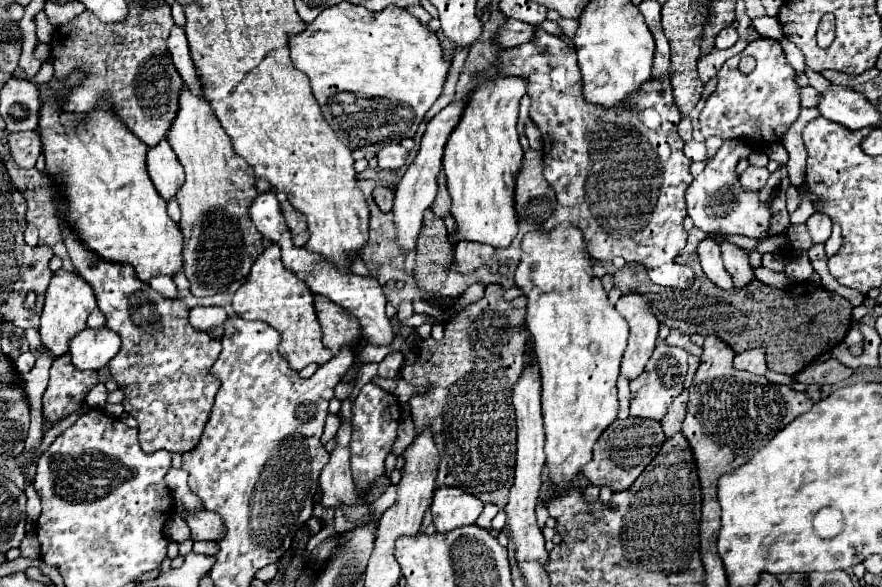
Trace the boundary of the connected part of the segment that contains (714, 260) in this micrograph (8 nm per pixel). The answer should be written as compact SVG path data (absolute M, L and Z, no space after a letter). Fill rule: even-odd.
M706 236L698 248L696 254L700 258L702 270L704 274L720 288L734 288L734 280L732 276L728 276L728 270L722 264L722 256L720 256L720 246L712 236Z

